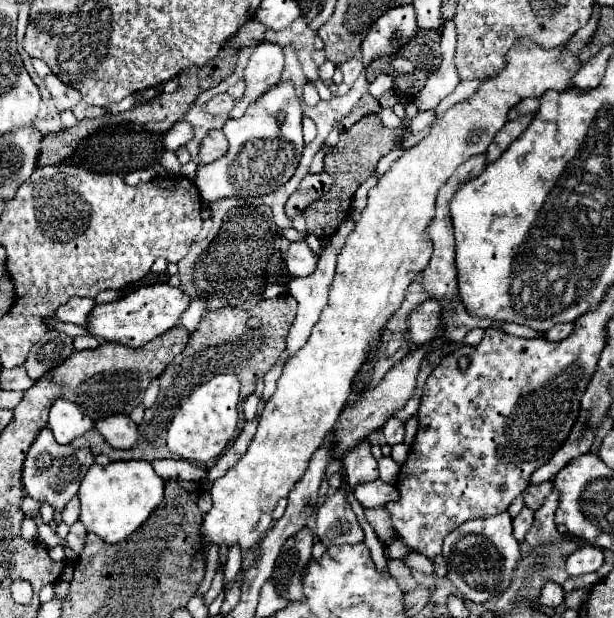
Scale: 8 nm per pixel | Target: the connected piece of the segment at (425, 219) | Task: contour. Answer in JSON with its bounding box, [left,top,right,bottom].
[201,41,581,555]

